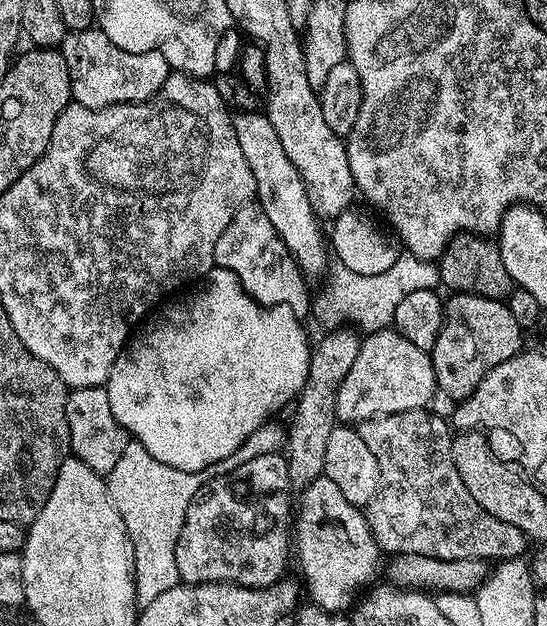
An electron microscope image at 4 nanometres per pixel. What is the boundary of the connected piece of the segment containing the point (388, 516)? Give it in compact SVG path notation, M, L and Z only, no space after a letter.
M427 407L406 410L389 416L375 416L373 420L359 421L358 431L362 442L370 446L370 454L380 467L380 485L376 496L366 505L368 525L381 549L388 554L422 554L439 560L487 560L501 562L525 555L524 547L530 544L527 536L518 526L486 514L470 490L458 478L458 466L454 466L452 457L453 433L450 424Z

